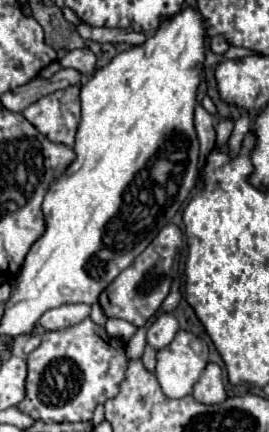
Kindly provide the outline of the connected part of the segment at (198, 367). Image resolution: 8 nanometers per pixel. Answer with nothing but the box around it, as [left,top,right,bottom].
[155,330,209,398]

